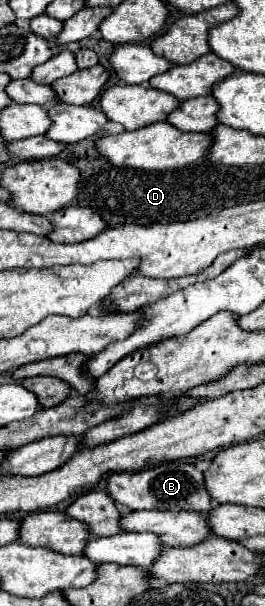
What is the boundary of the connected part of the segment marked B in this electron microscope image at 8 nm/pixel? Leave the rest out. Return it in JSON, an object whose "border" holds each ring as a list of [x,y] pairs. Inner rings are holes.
{"border":[[[163,462],[141,472],[117,472],[109,476],[111,498],[127,510],[211,510],[211,496],[203,482],[203,472],[187,462]]]}

